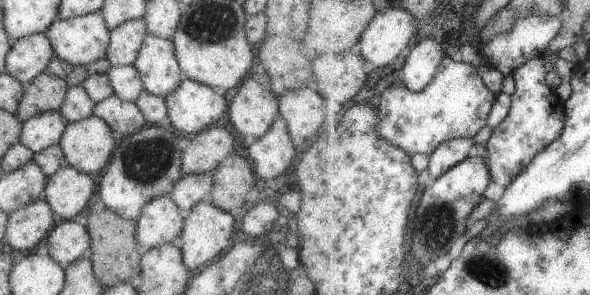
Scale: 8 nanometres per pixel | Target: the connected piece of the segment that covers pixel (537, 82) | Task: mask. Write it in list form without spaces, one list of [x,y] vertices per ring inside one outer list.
[[[542,57],[528,60],[512,74],[515,90],[509,101],[509,116],[493,128],[486,142],[490,176],[501,188],[506,189],[512,179],[563,132],[566,113],[564,101],[555,94],[547,80],[551,74],[552,69]]]

